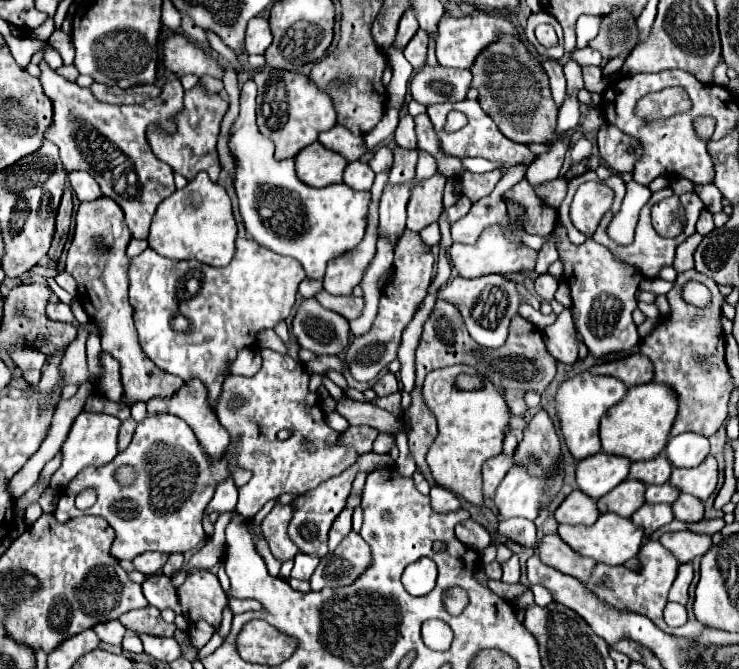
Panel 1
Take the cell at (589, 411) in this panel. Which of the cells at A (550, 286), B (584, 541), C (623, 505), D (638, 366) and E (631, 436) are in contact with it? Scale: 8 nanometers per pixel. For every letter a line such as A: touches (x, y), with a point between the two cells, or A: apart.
A: apart
B: apart
C: apart
D: touches (609, 375)
E: touches (604, 414)

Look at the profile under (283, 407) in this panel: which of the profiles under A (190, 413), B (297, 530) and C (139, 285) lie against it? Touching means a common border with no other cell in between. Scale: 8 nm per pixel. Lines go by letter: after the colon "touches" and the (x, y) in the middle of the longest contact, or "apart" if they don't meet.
A: touches (224, 427)
B: touches (329, 477)
C: touches (221, 391)

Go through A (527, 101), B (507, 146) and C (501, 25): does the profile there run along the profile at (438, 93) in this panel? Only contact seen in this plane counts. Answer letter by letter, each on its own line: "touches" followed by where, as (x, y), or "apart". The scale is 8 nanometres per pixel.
A: touches (471, 77)
B: touches (446, 101)
C: touches (453, 67)

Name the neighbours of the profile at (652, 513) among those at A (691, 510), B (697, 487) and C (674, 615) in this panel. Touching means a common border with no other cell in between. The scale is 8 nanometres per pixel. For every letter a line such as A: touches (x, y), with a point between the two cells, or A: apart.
A: touches (672, 511)
B: apart
C: apart

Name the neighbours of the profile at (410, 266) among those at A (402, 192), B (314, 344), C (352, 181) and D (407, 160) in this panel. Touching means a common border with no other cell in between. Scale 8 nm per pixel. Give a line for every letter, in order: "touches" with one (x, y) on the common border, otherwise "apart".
A: touches (399, 239)
B: touches (346, 346)
C: apart
D: apart

